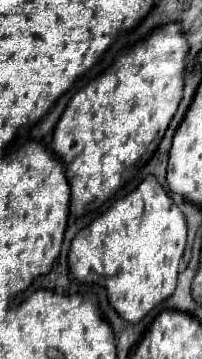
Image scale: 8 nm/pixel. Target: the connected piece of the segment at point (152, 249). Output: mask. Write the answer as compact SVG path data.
M148 175L132 193L114 201L108 211L76 233L68 267L80 283L100 283L108 289L110 305L130 323L140 321L176 289L178 265L186 245L186 217L170 203L156 177Z

